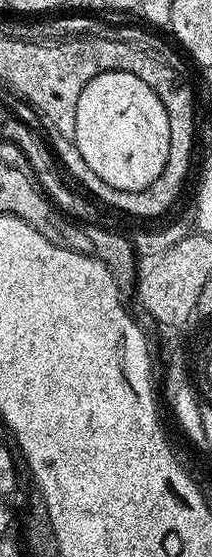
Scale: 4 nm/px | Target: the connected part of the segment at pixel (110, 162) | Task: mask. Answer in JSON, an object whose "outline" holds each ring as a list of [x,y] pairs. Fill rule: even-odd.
{"outline":[[[111,69],[97,75],[85,91],[81,91],[81,99],[77,102],[74,143],[82,158],[89,163],[90,170],[118,191],[141,191],[161,175],[161,167],[165,167],[165,159],[169,159],[170,130],[169,115],[161,99],[157,99],[157,95],[153,95],[153,87],[137,75],[123,69]]]}

